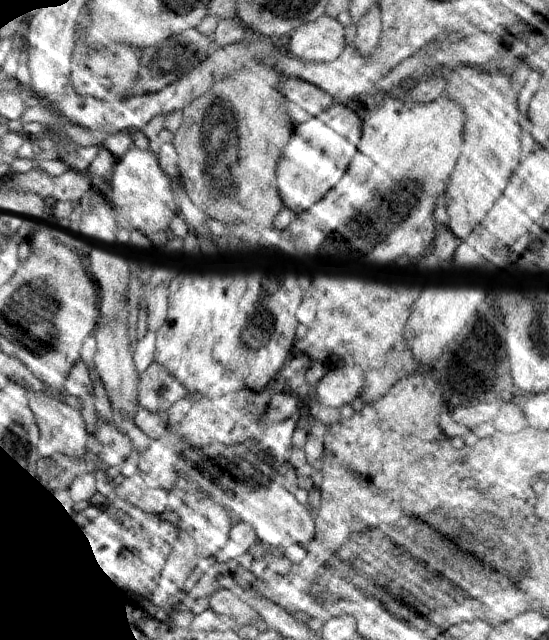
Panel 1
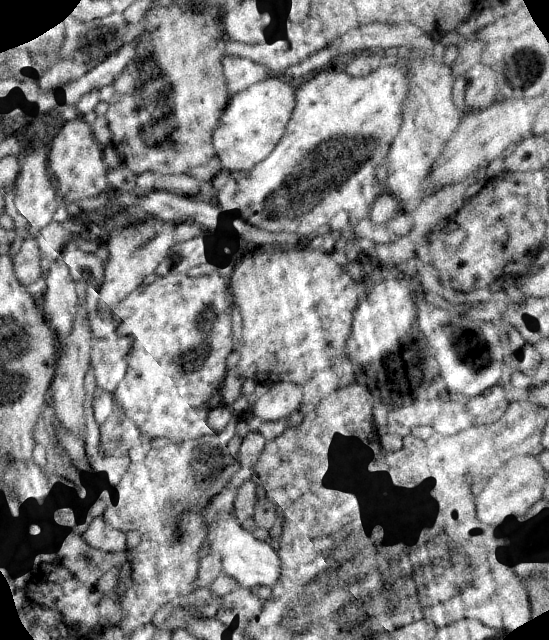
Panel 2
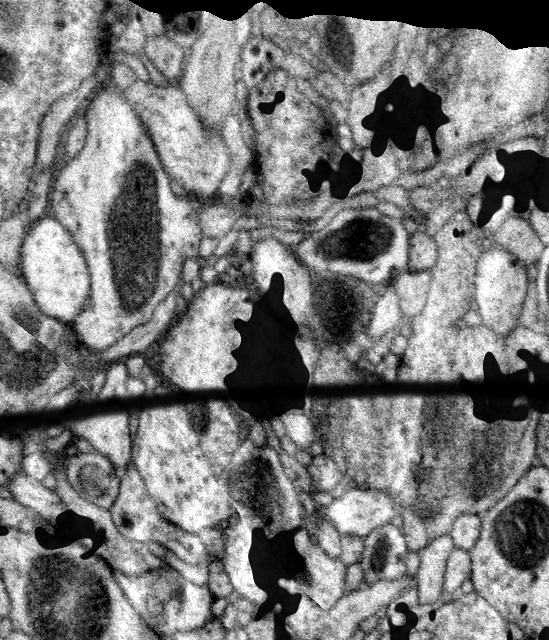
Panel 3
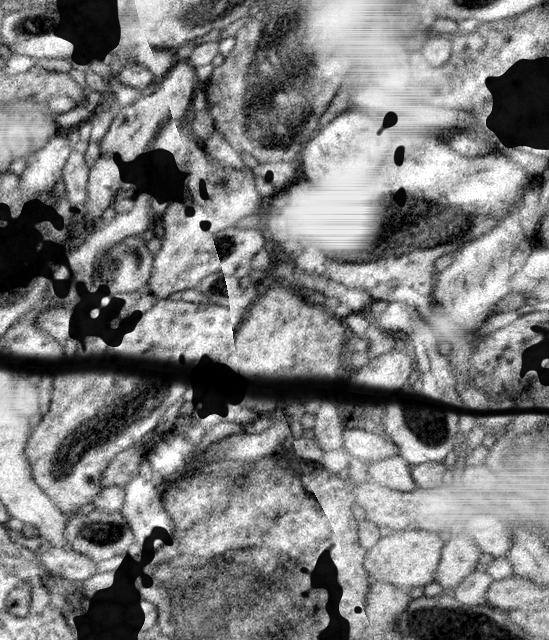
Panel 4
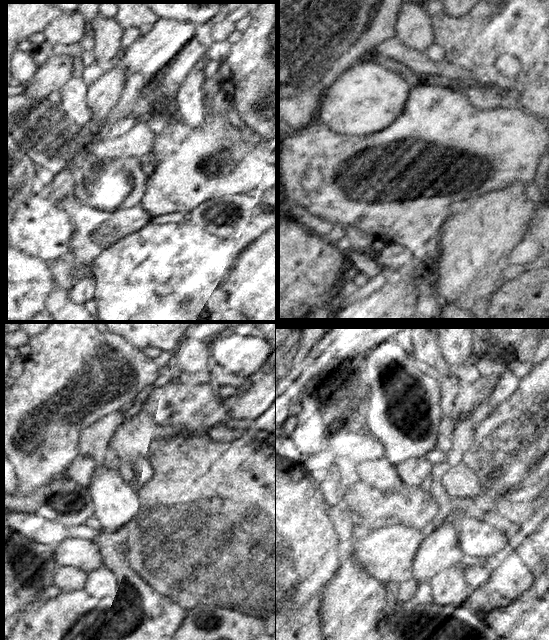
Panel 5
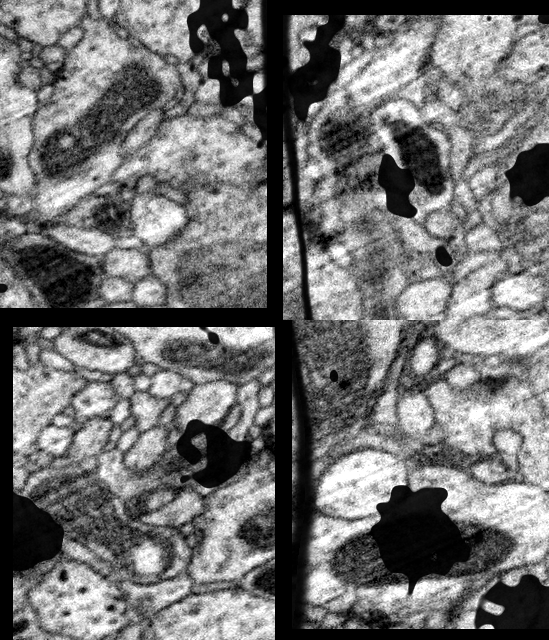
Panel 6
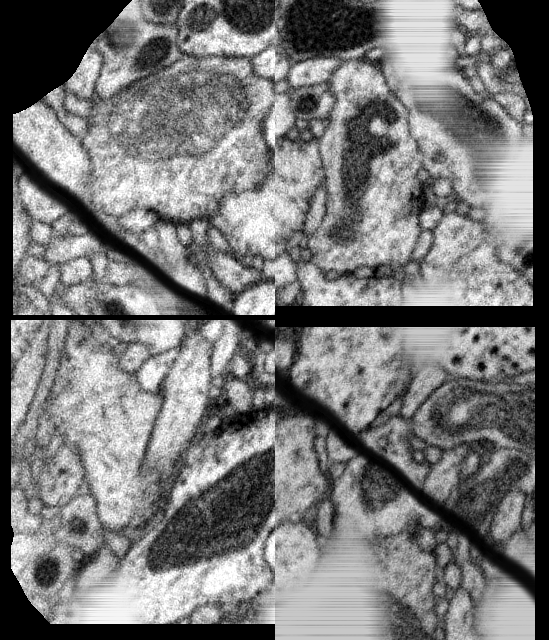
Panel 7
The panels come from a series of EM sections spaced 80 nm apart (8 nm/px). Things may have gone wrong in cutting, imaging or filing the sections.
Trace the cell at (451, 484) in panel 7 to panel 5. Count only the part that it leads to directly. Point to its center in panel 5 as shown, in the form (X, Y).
(139, 140)

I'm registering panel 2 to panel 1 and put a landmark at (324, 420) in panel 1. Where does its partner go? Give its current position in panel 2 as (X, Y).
(257, 436)

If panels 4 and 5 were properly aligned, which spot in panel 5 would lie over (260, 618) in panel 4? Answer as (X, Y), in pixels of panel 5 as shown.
(226, 563)

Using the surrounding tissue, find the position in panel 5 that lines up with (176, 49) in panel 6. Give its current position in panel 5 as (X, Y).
(152, 340)

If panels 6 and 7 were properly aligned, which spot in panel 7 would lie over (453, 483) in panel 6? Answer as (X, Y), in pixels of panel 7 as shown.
(233, 585)

